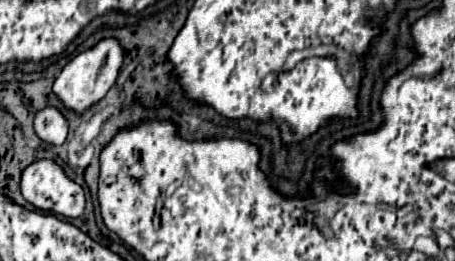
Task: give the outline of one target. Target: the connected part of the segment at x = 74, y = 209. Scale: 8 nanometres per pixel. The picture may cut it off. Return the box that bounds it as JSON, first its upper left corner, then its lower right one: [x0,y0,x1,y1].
[21,159,85,217]

